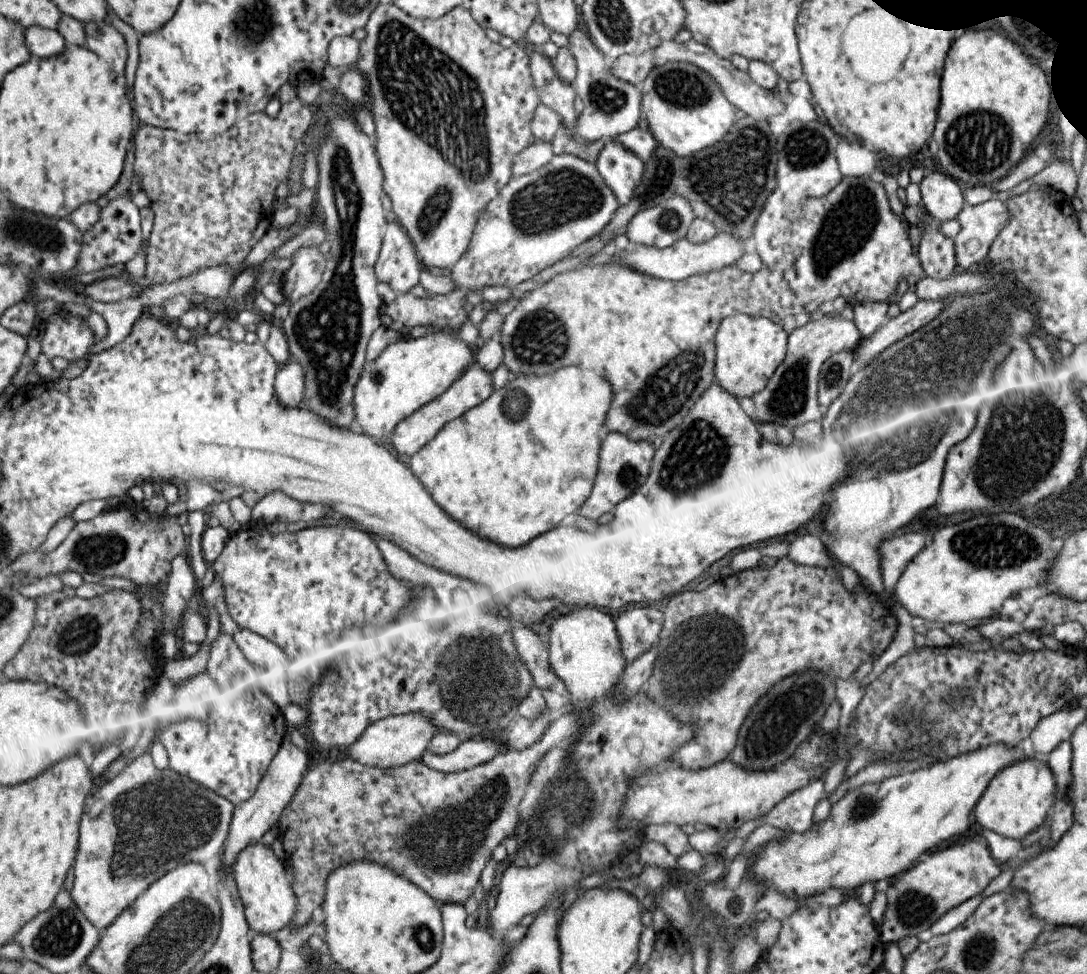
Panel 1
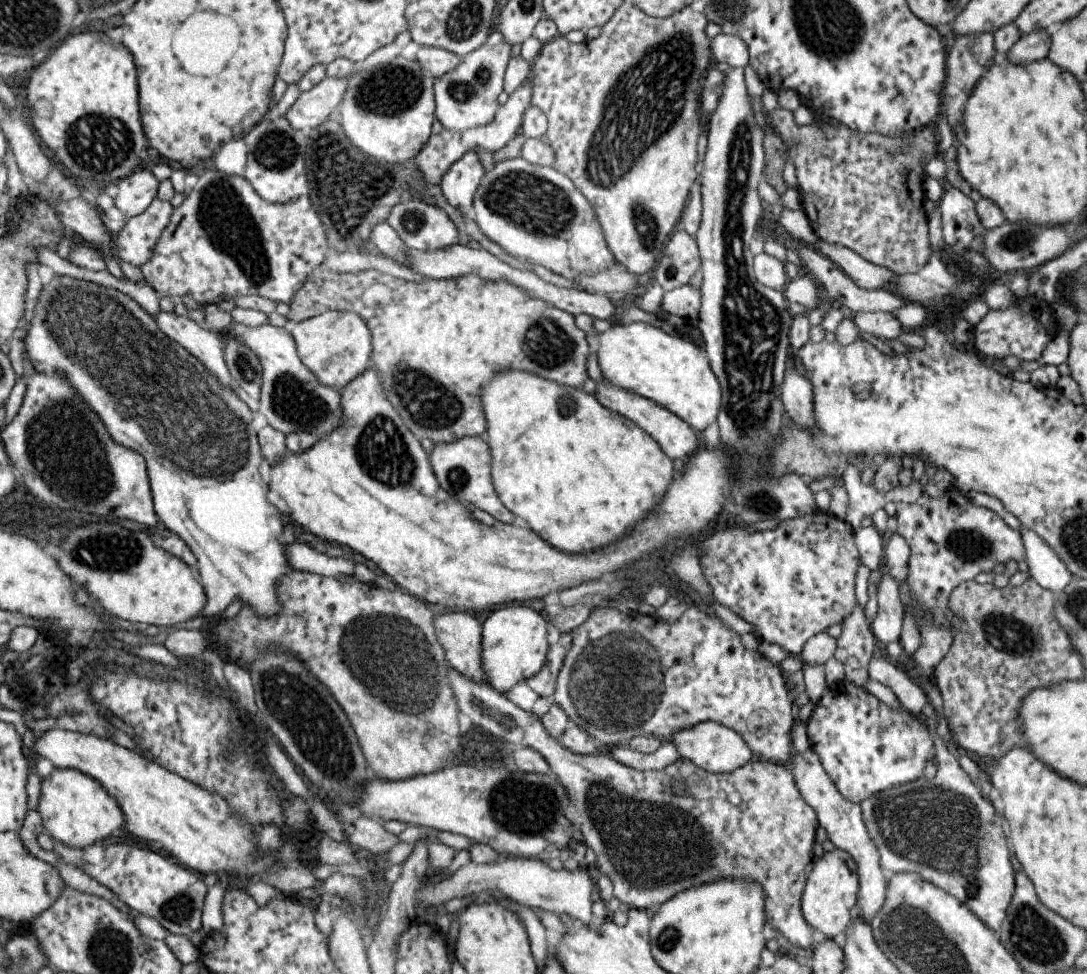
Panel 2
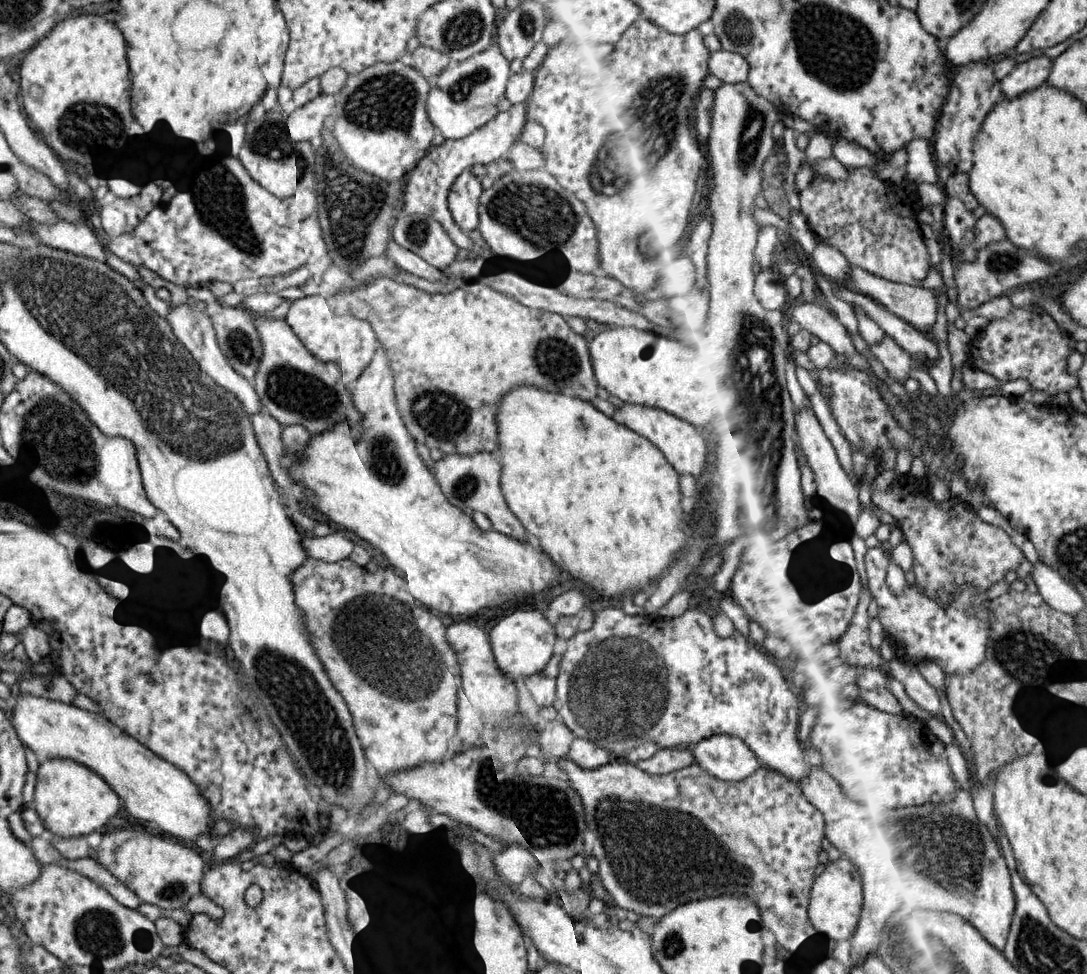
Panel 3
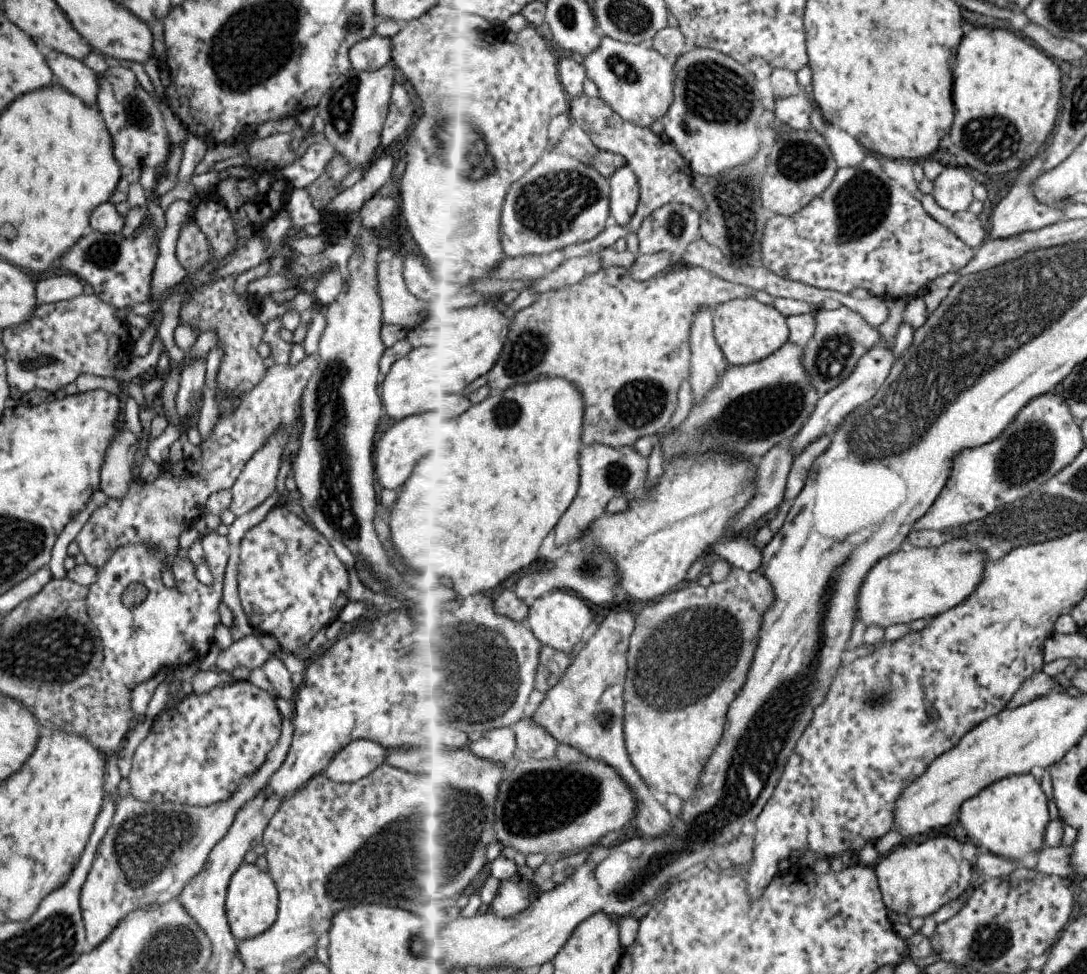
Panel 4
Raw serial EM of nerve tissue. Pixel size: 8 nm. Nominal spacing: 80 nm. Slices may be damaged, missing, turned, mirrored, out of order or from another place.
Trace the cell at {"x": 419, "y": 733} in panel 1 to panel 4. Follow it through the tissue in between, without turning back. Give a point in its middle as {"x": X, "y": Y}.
{"x": 357, "y": 760}

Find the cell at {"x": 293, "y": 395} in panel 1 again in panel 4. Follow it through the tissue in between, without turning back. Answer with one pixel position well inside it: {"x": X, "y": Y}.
{"x": 257, "y": 481}

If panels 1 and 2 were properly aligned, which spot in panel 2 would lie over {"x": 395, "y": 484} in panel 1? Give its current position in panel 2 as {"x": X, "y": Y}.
{"x": 685, "y": 482}

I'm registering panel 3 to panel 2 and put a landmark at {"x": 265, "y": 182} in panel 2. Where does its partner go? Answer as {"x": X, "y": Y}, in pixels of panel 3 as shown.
{"x": 259, "y": 164}

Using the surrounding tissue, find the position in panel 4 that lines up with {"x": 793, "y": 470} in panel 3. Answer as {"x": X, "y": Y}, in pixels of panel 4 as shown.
{"x": 299, "y": 461}

